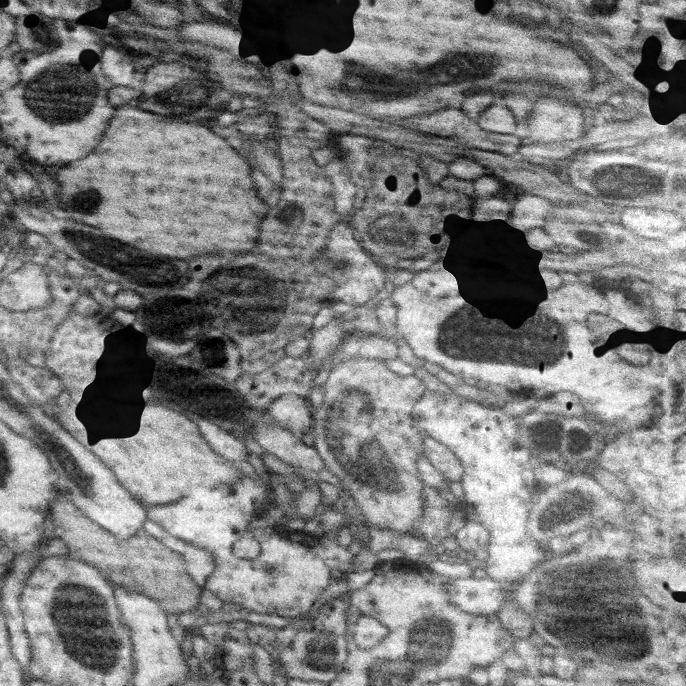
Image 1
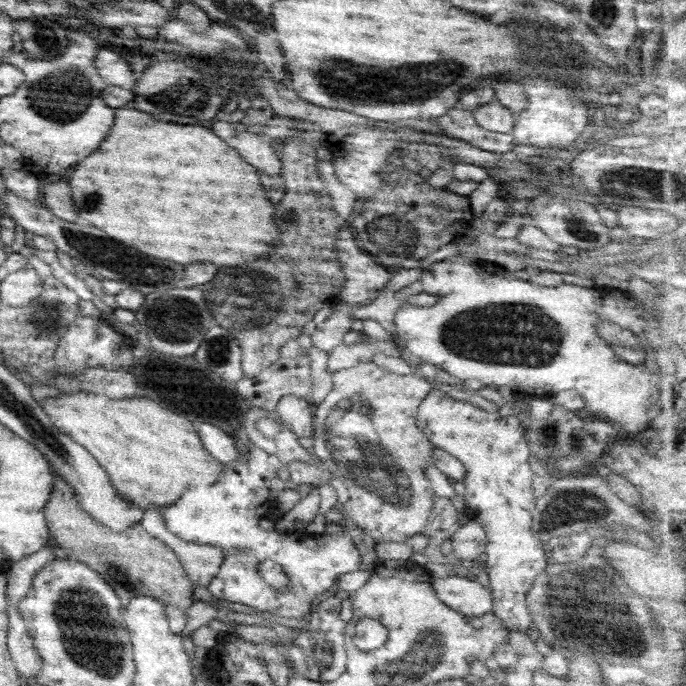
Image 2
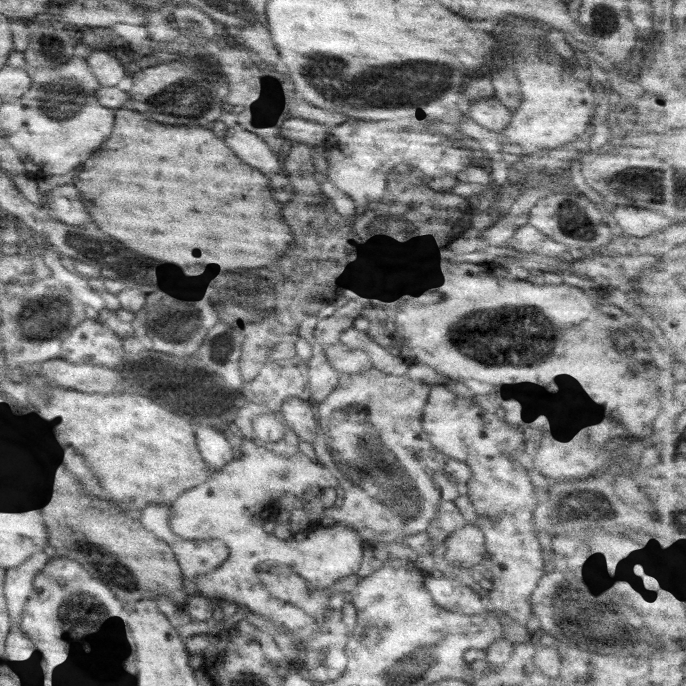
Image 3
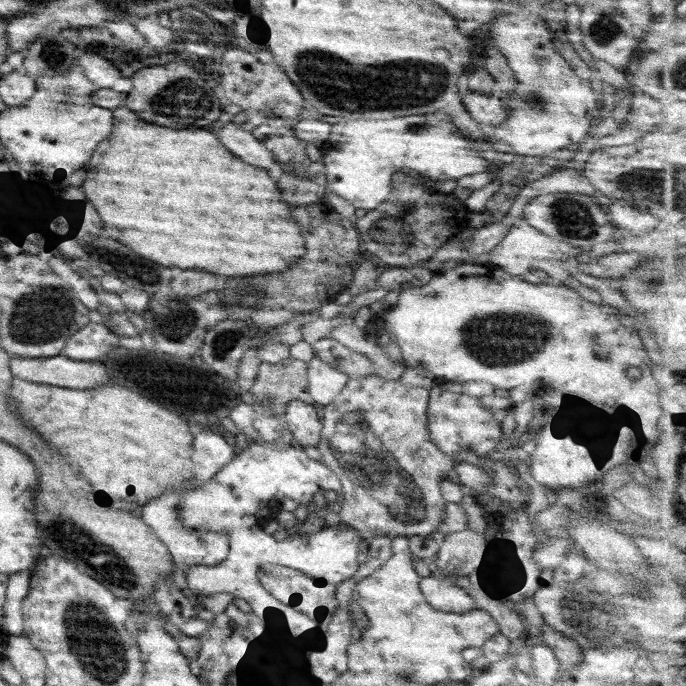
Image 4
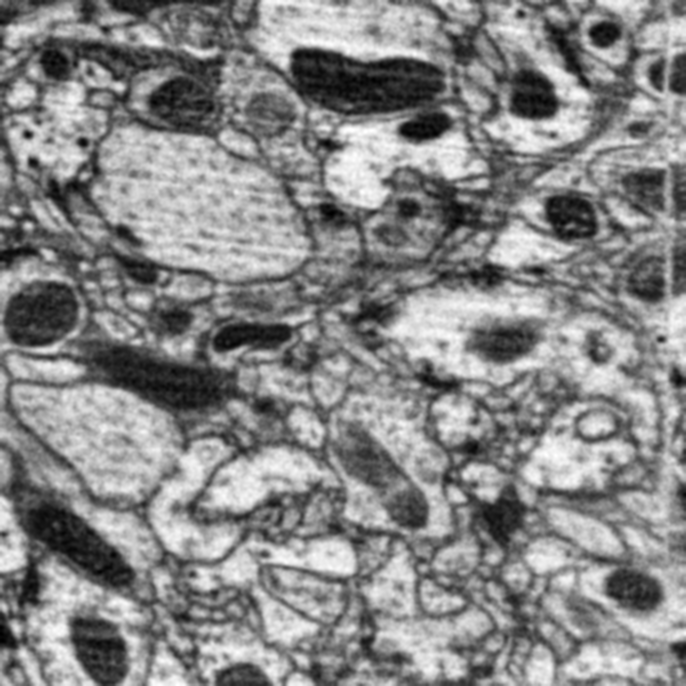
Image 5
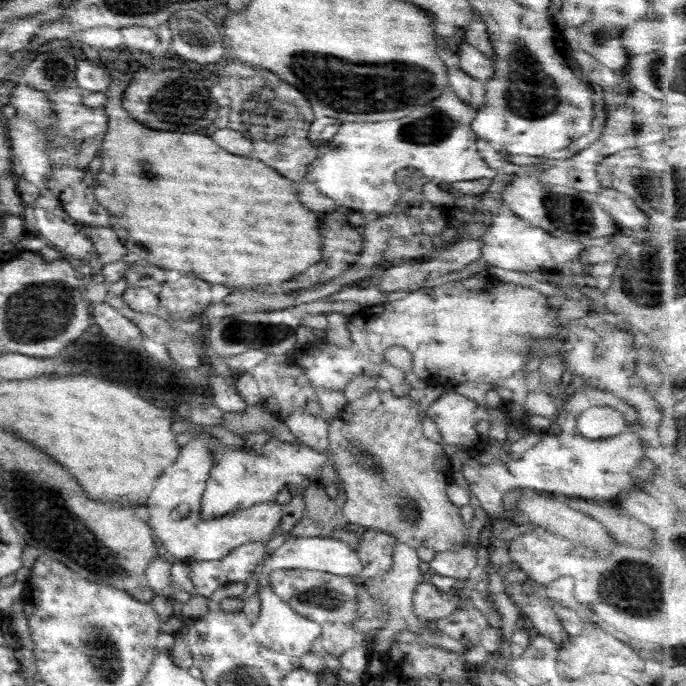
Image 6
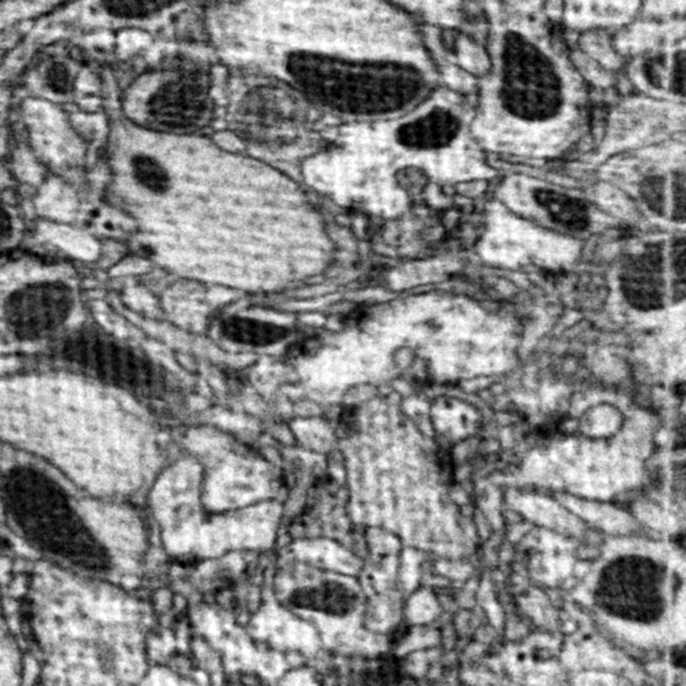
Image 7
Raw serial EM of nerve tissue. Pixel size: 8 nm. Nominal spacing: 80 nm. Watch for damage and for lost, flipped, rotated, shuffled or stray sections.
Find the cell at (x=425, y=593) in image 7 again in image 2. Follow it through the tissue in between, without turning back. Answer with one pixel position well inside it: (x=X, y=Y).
(x=466, y=597)

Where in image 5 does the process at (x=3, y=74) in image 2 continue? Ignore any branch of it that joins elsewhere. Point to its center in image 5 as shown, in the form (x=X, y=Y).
(x=19, y=94)

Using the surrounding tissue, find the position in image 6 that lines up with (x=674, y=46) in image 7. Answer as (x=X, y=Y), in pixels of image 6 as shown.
(x=674, y=46)

